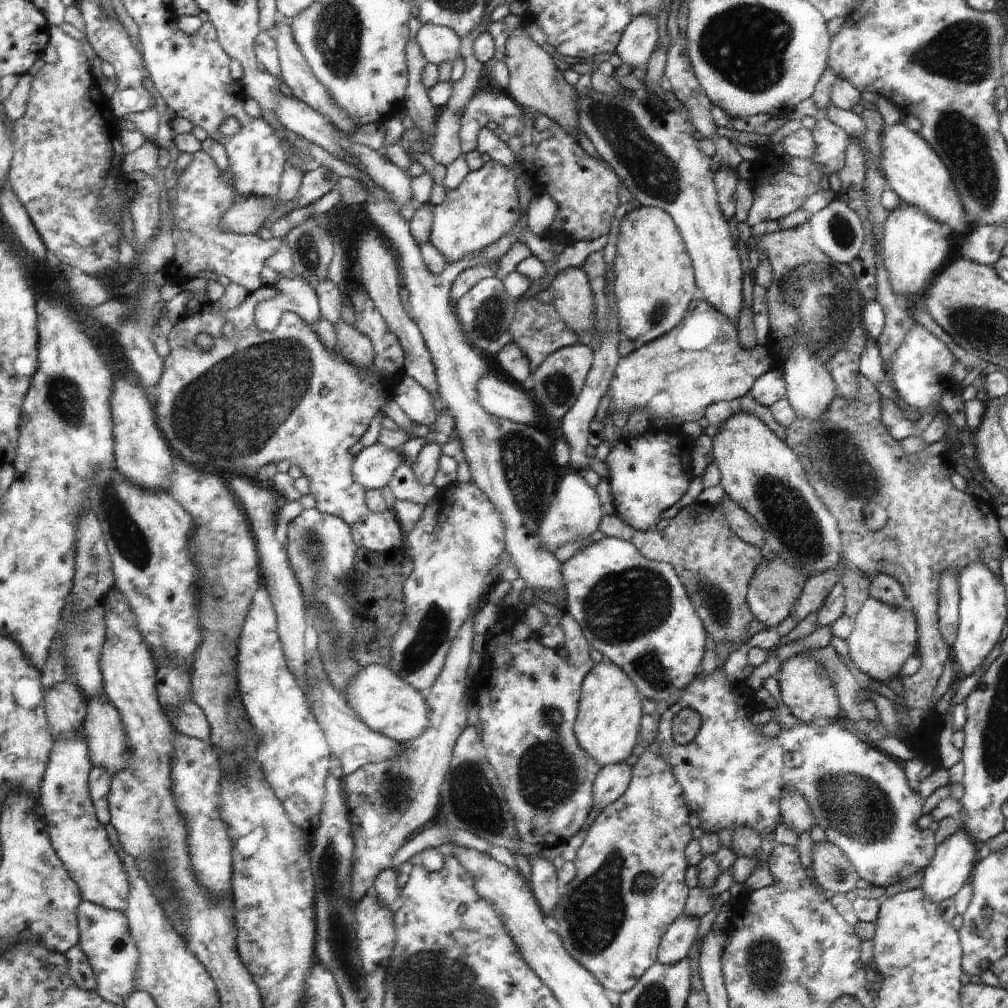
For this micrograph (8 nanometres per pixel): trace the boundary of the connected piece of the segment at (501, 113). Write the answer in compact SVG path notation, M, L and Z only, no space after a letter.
M480 88L466 104L462 112L459 141L462 154L478 149L479 132L490 120L494 120L506 134L520 136L524 132L524 120L519 104L510 95L484 92Z

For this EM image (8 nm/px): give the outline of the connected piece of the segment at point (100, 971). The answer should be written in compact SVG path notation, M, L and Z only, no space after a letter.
M82 901L78 906L79 946L90 960L97 974L96 992L109 1003L122 1006L135 991L135 972L139 963L139 950L129 931L129 924L123 912Z

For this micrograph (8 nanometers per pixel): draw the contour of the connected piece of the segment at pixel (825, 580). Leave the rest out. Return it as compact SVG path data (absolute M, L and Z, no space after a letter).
M826 571L808 577L799 599L792 607L791 615L800 622L810 612L816 612L840 578L841 572L836 571Z

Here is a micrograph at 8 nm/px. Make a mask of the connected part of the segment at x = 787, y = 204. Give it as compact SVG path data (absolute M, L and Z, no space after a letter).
M788 170L774 174L770 184L754 187L753 203L750 207L748 224L780 220L797 211L802 202L818 190L818 185L807 176L799 177Z

